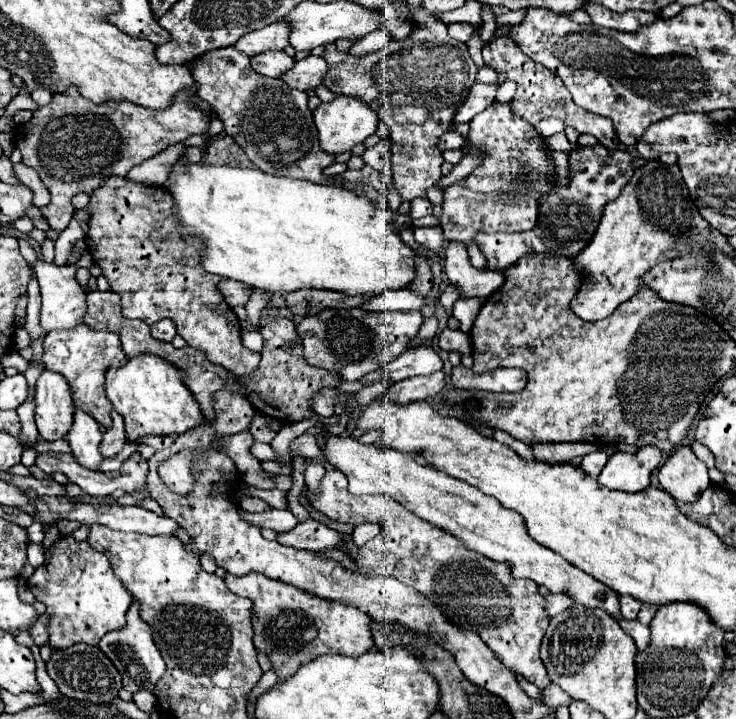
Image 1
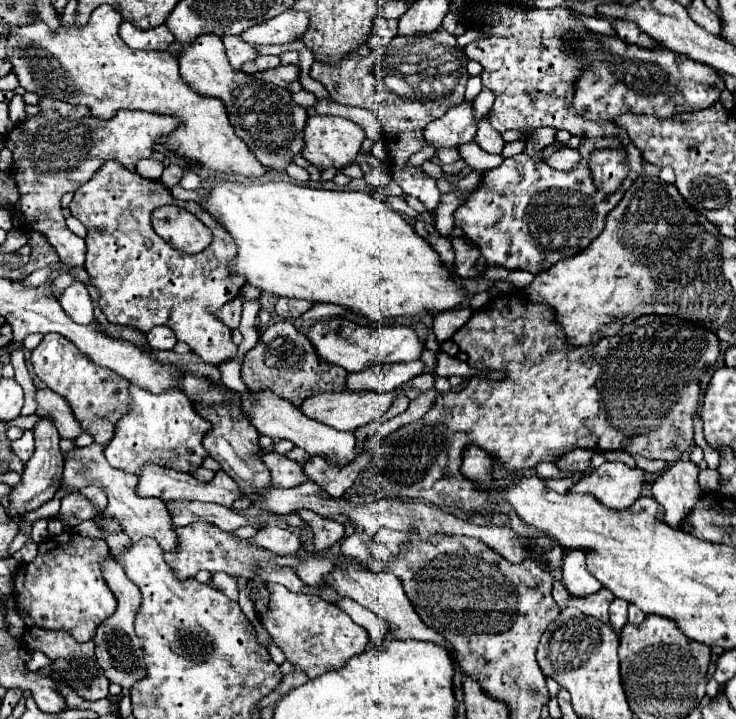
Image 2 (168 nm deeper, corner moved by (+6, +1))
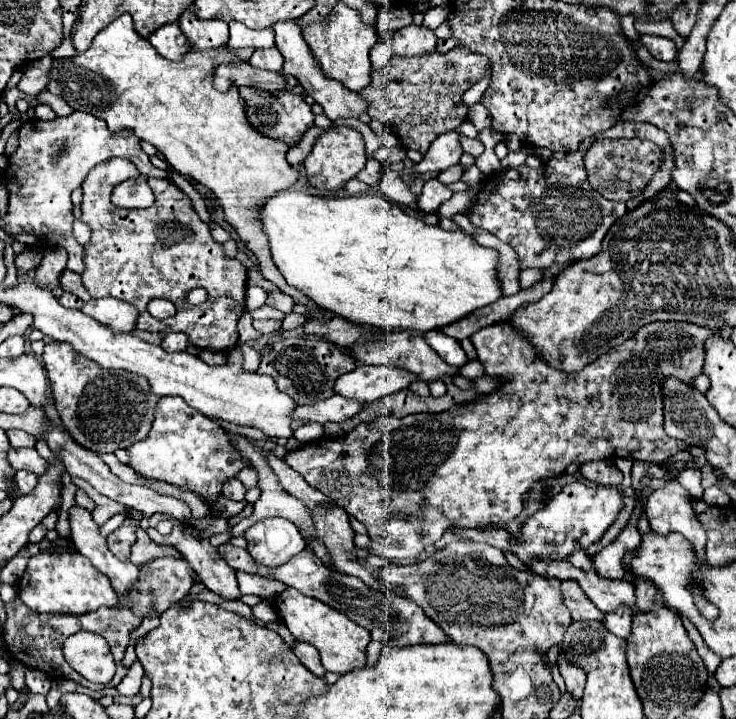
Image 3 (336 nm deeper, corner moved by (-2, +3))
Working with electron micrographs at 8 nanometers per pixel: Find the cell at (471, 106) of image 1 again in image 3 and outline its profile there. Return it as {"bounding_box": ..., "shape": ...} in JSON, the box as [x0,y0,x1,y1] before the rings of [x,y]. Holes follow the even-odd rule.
{"bounding_box":[400,131,462,185],"shape":[[[456,131],[444,133],[430,145],[430,149],[426,151],[426,155],[422,157],[420,163],[416,163],[414,167],[404,167],[400,171],[400,179],[406,185],[410,185],[418,175],[442,173],[448,167],[456,165],[460,161],[460,155],[462,155],[462,147],[458,141],[458,133]]]}

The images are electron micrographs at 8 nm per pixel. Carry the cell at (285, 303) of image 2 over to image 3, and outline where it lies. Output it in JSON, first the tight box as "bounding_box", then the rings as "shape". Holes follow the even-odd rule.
{"bounding_box":[266,291,294,313],"shape":[[[270,291],[268,297],[266,297],[266,305],[276,307],[276,309],[280,309],[284,313],[290,313],[292,307],[294,307],[294,301],[292,301],[292,297],[284,295],[282,291]]]}

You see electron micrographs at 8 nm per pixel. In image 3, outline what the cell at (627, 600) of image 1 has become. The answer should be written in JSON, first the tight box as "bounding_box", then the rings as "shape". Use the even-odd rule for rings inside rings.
{"bounding_box":[602,607,632,639],"shape":[[[620,607],[612,613],[608,613],[604,619],[602,619],[604,627],[608,627],[616,637],[622,637],[622,639],[628,639],[628,633],[630,633],[630,623],[632,623],[632,611],[626,609],[626,607]]]}

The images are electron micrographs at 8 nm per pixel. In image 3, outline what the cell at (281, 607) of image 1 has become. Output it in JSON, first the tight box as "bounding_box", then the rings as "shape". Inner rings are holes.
{"bounding_box":[276,589,370,675],"shape":[[[296,589],[284,591],[276,599],[276,609],[278,609],[280,619],[286,623],[286,627],[290,629],[290,633],[296,639],[308,641],[318,649],[326,671],[344,675],[354,669],[362,669],[366,665],[366,645],[370,643],[370,633],[364,627],[350,621],[340,611],[324,605],[322,601],[318,601],[314,597],[306,597]]]}

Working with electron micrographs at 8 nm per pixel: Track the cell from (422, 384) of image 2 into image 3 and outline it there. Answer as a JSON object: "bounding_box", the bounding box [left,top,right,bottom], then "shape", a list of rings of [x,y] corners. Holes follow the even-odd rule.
{"bounding_box":[292,395,362,423],"shape":[[[332,395],[330,399],[316,401],[314,405],[298,407],[296,417],[292,417],[292,419],[294,421],[318,421],[318,423],[344,421],[344,419],[354,417],[360,409],[362,409],[362,403],[348,401],[348,399],[340,397],[340,395]]]}

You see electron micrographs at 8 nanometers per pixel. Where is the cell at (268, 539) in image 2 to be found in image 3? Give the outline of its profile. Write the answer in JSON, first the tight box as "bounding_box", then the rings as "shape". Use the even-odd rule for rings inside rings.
{"bounding_box":[244,517,306,565],"shape":[[[278,517],[258,521],[246,529],[244,537],[248,541],[248,553],[262,565],[284,565],[284,561],[306,549],[306,541],[296,525]]]}

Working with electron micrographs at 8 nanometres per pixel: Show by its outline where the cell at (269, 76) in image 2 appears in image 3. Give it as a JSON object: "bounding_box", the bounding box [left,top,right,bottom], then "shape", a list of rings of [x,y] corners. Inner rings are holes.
{"bounding_box":[214,61,284,91],"shape":[[[236,61],[230,65],[218,65],[214,73],[214,87],[218,91],[228,91],[230,87],[254,87],[262,91],[284,89],[284,79],[274,71],[262,71],[246,61]]]}

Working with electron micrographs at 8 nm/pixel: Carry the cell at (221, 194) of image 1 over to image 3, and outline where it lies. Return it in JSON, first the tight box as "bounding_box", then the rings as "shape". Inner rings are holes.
{"bounding_box":[262,189,502,331],"shape":[[[296,189],[282,191],[266,201],[262,207],[262,223],[264,231],[270,239],[270,249],[272,249],[272,259],[280,273],[284,275],[286,283],[300,289],[308,299],[312,299],[318,307],[332,311],[352,323],[360,325],[372,325],[372,327],[382,327],[382,329],[412,329],[412,331],[430,331],[436,327],[446,327],[454,321],[460,321],[462,317],[470,315],[476,309],[482,309],[490,303],[496,303],[502,299],[502,289],[498,283],[498,251],[490,247],[480,247],[470,235],[464,231],[444,231],[438,225],[426,225],[424,221],[416,219],[414,215],[408,215],[400,205],[394,201],[382,197],[382,195],[362,195],[362,197],[342,197],[342,199],[326,199],[326,197],[312,197],[306,193],[300,193]]]}

